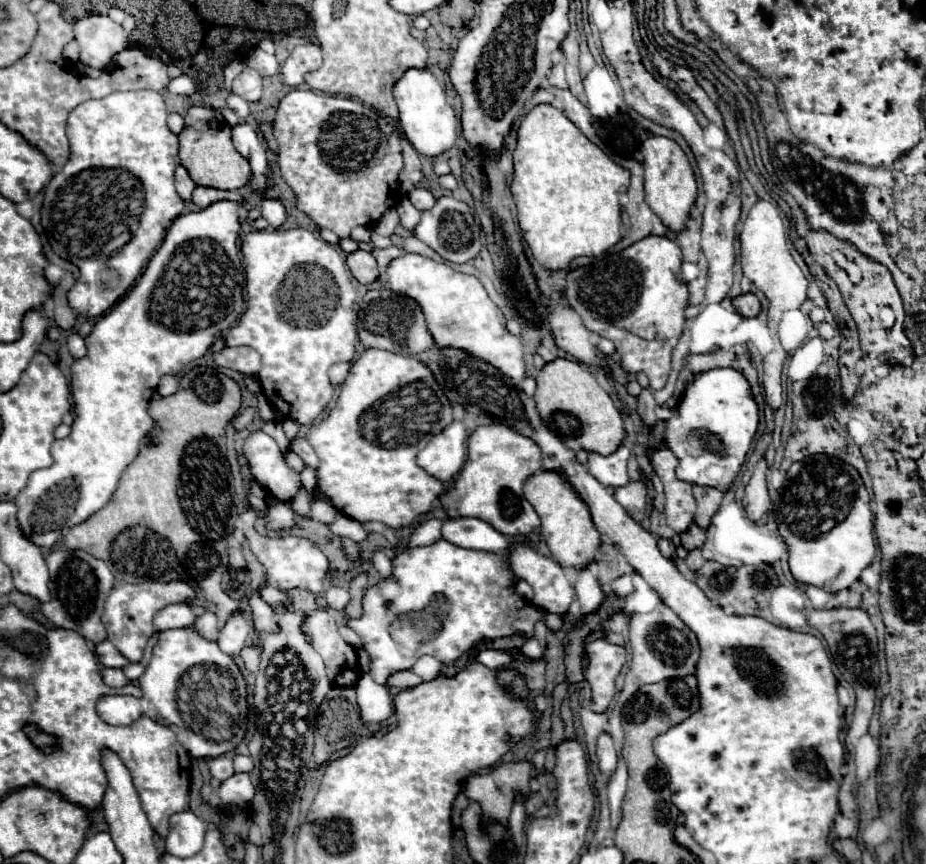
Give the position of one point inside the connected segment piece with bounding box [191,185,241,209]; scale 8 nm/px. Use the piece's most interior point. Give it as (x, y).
(202, 196)

